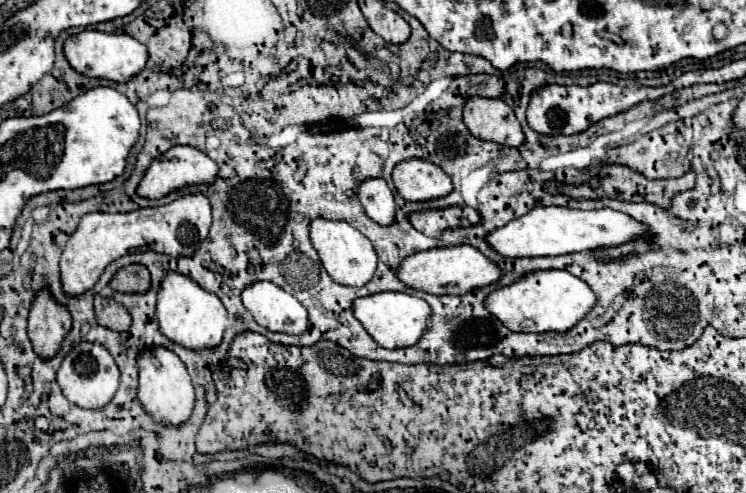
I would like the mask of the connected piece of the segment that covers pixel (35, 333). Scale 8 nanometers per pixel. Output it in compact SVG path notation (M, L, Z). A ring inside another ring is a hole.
M47 290L39 292L29 312L29 340L33 350L43 358L53 358L71 330L69 312L59 306Z

